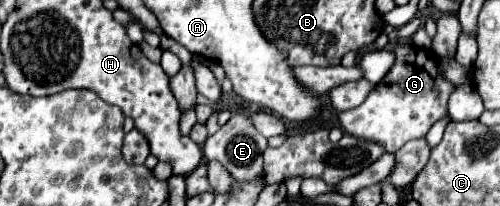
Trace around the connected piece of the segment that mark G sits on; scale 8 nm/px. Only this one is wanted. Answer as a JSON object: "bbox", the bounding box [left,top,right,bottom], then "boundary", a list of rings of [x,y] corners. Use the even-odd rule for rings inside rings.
{"bbox":[337,40,457,152],"boundary":[[[411,40],[397,42],[391,52],[395,54],[395,62],[387,76],[369,92],[361,106],[337,116],[349,136],[379,142],[387,152],[397,152],[405,142],[425,138],[437,120],[449,116],[447,102],[457,86],[445,78],[435,52],[417,48]]]}

